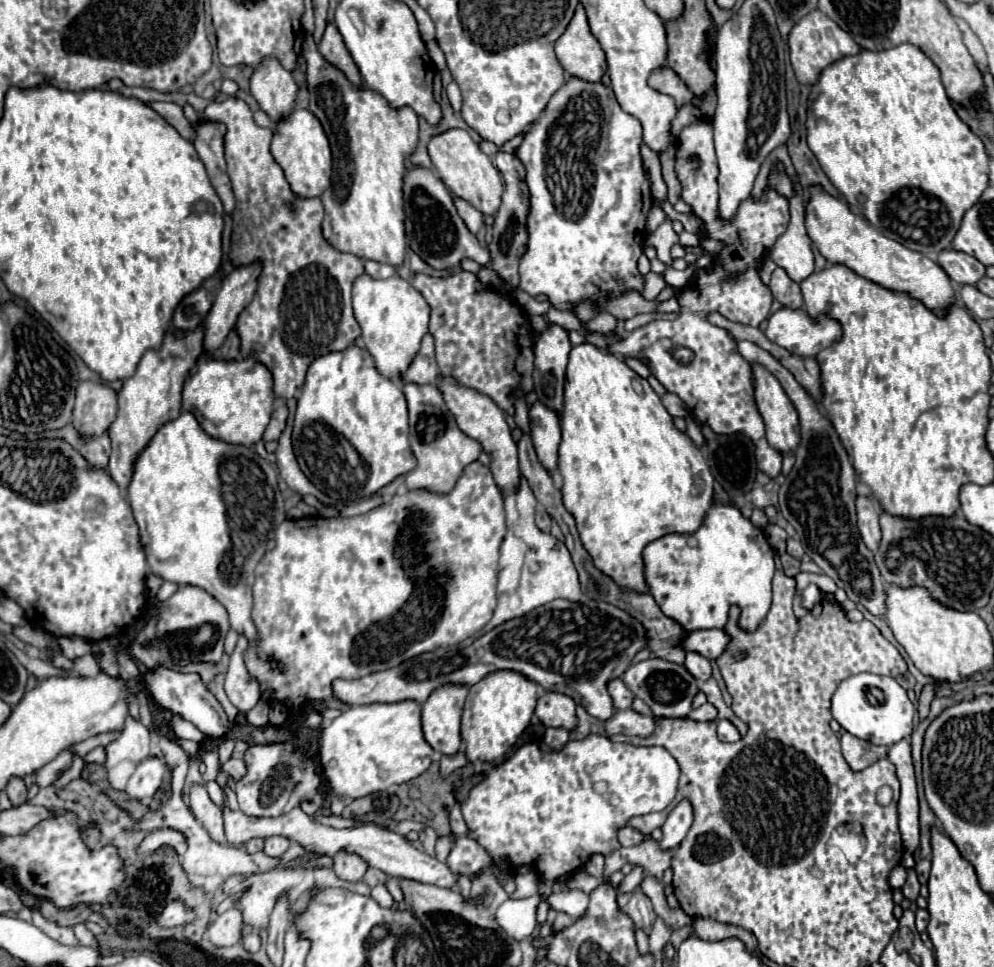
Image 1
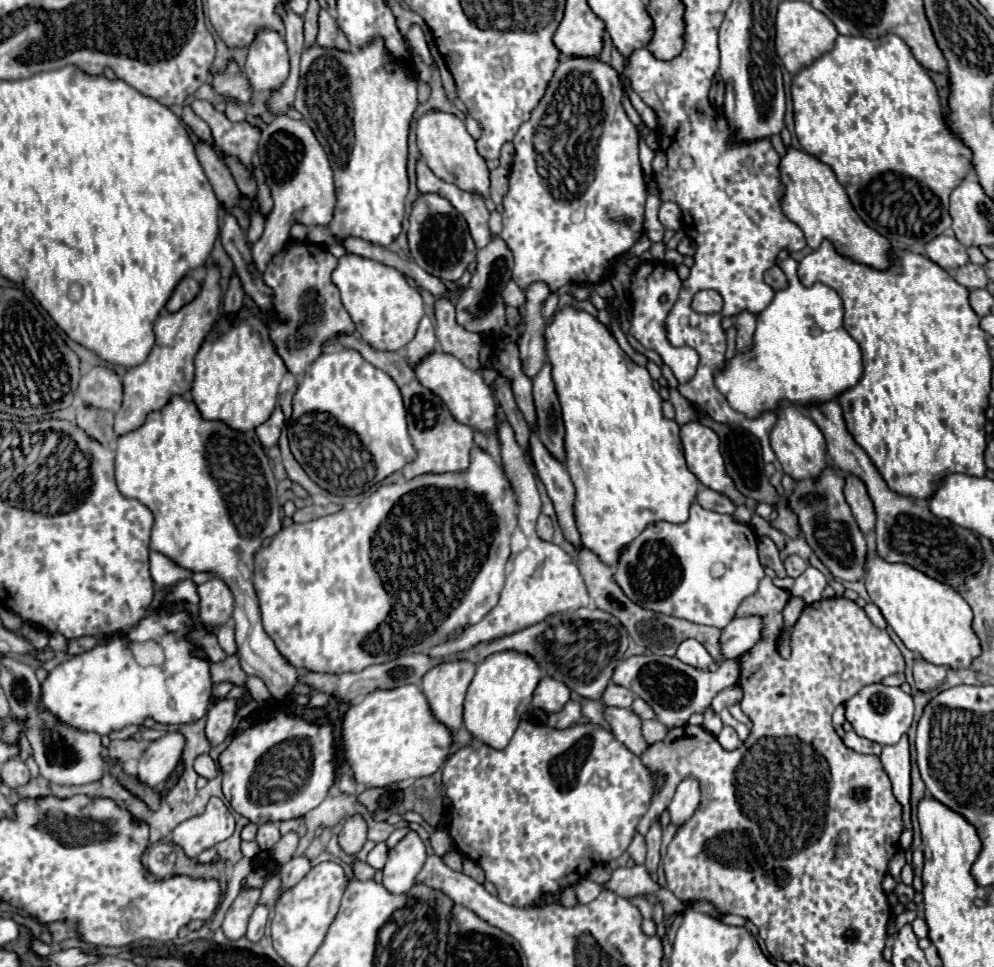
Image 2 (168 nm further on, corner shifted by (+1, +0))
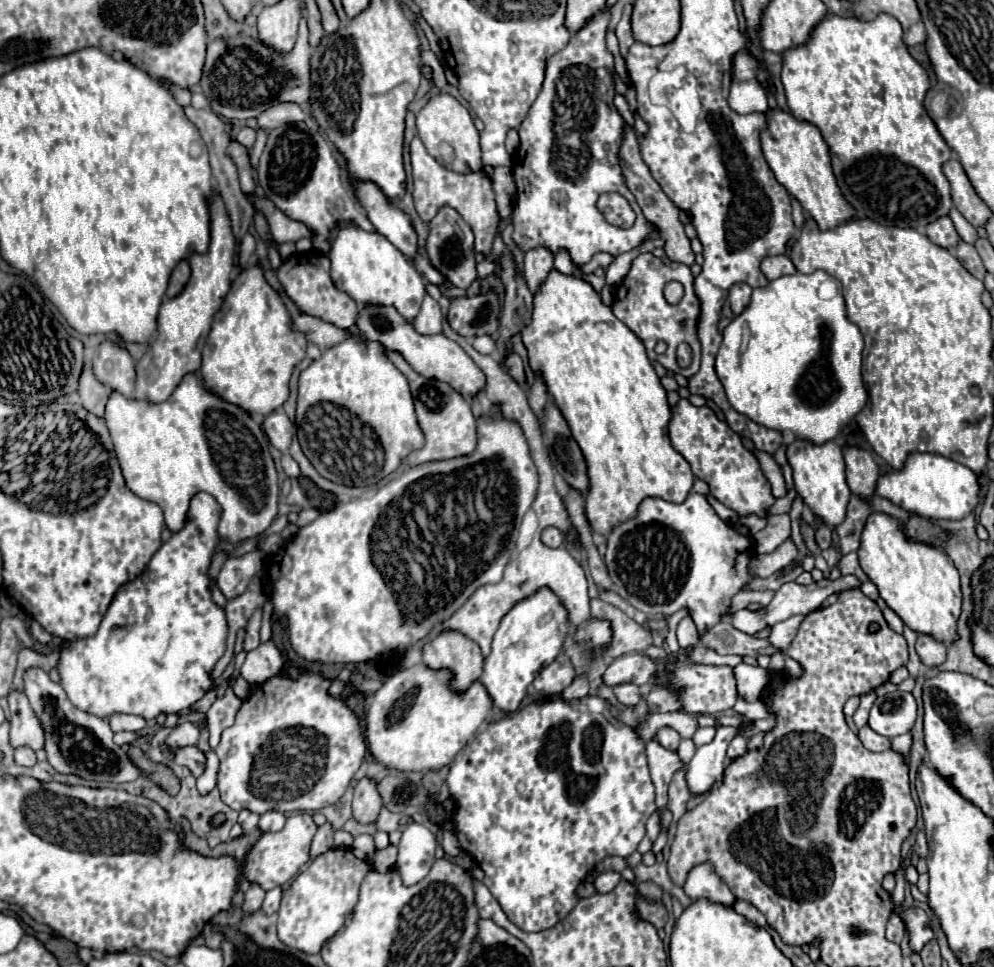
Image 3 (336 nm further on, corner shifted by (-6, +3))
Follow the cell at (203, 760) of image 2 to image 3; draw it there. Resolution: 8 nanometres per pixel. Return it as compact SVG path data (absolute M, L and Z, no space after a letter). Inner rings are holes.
M161 744L159 750L167 762L187 766L193 776L201 776L205 770L205 756L197 746L183 746L179 750L167 750L167 746Z

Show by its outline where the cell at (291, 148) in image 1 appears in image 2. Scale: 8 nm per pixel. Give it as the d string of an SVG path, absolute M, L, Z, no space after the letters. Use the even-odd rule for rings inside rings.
M278 115L272 123L264 127L258 155L274 199L274 211L266 219L264 233L252 245L252 265L256 267L256 273L262 275L274 253L286 245L290 227L294 223L304 223L308 227L330 223L336 199L328 155L318 143L314 131L306 125L306 121Z

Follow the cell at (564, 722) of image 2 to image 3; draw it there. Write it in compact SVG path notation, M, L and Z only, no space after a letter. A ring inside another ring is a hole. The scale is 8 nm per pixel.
M579 674L575 676L573 684L567 686L567 690L563 690L563 698L565 700L571 700L571 698L585 698L589 694L589 680L587 680L587 674Z

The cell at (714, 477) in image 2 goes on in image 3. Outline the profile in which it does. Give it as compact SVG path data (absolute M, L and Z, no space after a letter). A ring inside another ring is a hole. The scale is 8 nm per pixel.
M681 398L677 406L671 408L669 438L671 446L689 462L695 478L707 482L709 492L721 504L735 510L739 516L757 514L765 518L769 506L775 502L771 484L763 476L757 458L741 444L739 434L719 420L709 406L693 406L689 400Z

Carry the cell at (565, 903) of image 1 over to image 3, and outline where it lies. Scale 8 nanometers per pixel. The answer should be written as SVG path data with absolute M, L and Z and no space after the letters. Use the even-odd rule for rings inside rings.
M603 872L603 874L599 874L597 880L595 880L595 888L597 888L597 892L601 892L601 894L611 892L611 890L619 884L619 880L621 880L621 874L619 874L619 872Z

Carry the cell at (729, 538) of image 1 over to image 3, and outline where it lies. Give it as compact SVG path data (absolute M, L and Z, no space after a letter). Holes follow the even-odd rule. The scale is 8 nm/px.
M689 492L685 502L681 504L667 502L663 498L645 498L639 504L637 516L627 522L619 522L619 526L615 526L615 530L611 530L611 534L607 536L605 564L617 594L631 606L645 614L667 616L675 614L681 608L689 608L699 636L703 636L707 630L711 630L711 626L721 622L721 616L729 608L731 596L751 580L747 572L751 550L753 544L749 536L735 532L731 524L723 522L703 494Z

